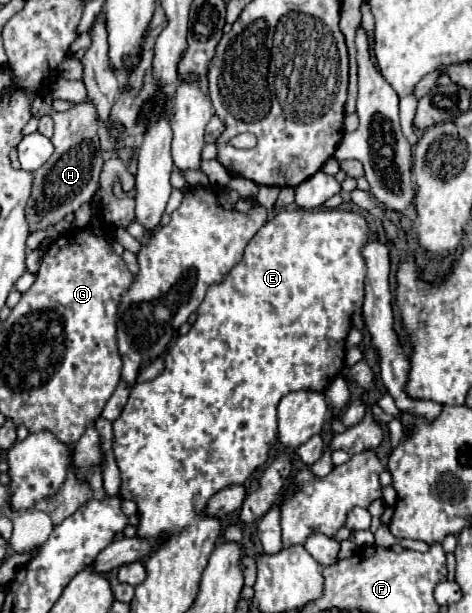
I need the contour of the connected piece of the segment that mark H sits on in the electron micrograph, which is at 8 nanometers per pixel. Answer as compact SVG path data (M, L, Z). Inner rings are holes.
M37 95L30 110L36 118L49 115L55 120L55 134L51 136L51 144L55 146L55 150L51 158L33 172L31 198L25 208L29 232L37 232L55 226L67 214L77 212L81 204L91 202L93 194L99 188L103 158L101 158L101 148L97 138L97 108L91 102L75 104L67 112L53 112L51 97Z

